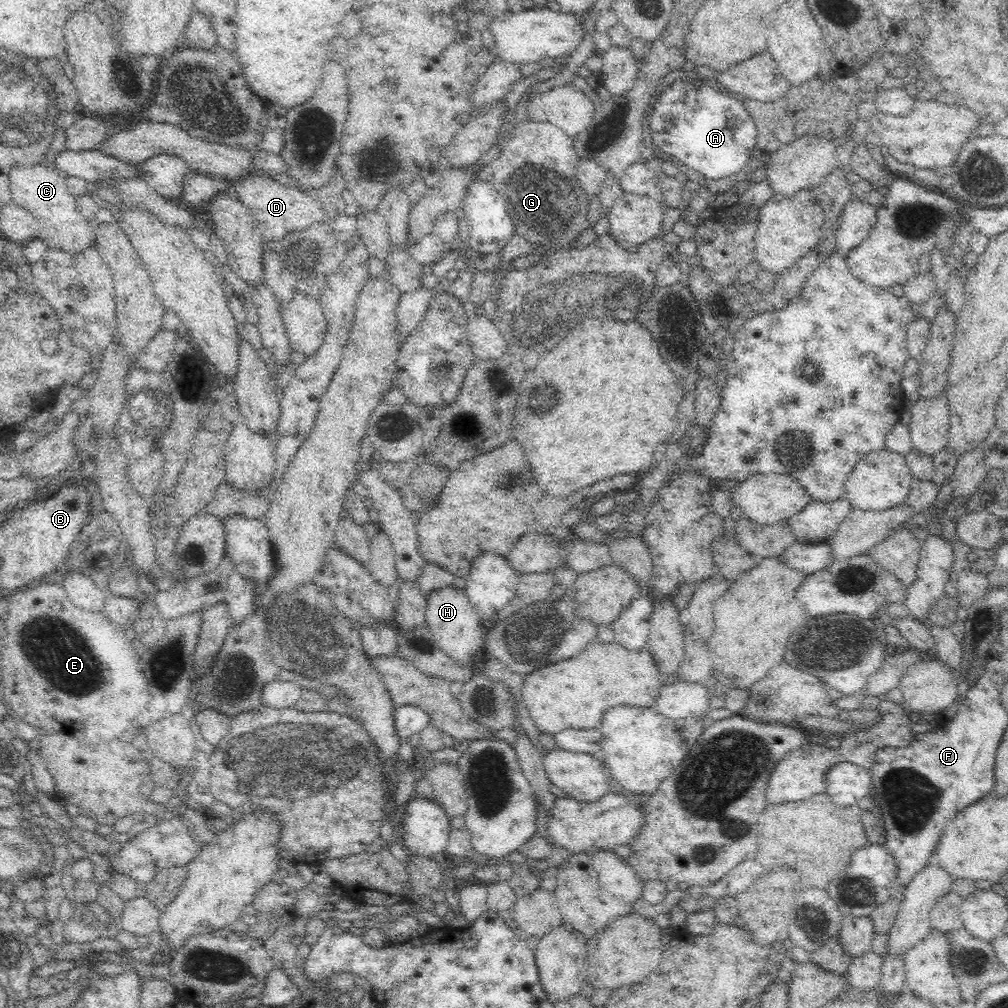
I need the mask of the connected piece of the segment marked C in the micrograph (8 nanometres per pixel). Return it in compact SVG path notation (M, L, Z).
M16 164L10 168L8 187L11 202L34 215L40 225L39 238L48 247L64 252L79 253L95 244L96 235L89 220L77 207L76 197L69 191L67 180L58 170L44 164L24 166Z

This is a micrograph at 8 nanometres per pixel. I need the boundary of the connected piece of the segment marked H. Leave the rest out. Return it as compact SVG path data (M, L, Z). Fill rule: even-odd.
M453 587L434 591L427 597L427 608L423 623L432 634L432 638L440 645L446 655L452 657L460 665L468 665L472 674L480 671L480 664L474 660L478 650L484 650L487 626L470 605L465 591Z

